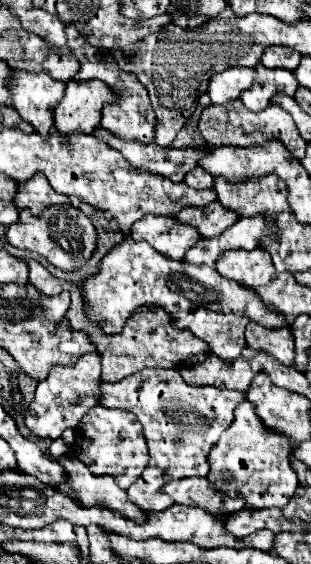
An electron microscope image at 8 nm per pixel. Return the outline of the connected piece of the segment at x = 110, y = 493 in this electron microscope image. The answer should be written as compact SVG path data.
M67 454L59 462L69 472L69 482L65 482L59 492L77 494L77 500L83 506L105 506L137 524L147 520L145 510L131 504L131 500L127 500L127 492L121 490L111 476L93 476L81 460L75 460L73 454Z

